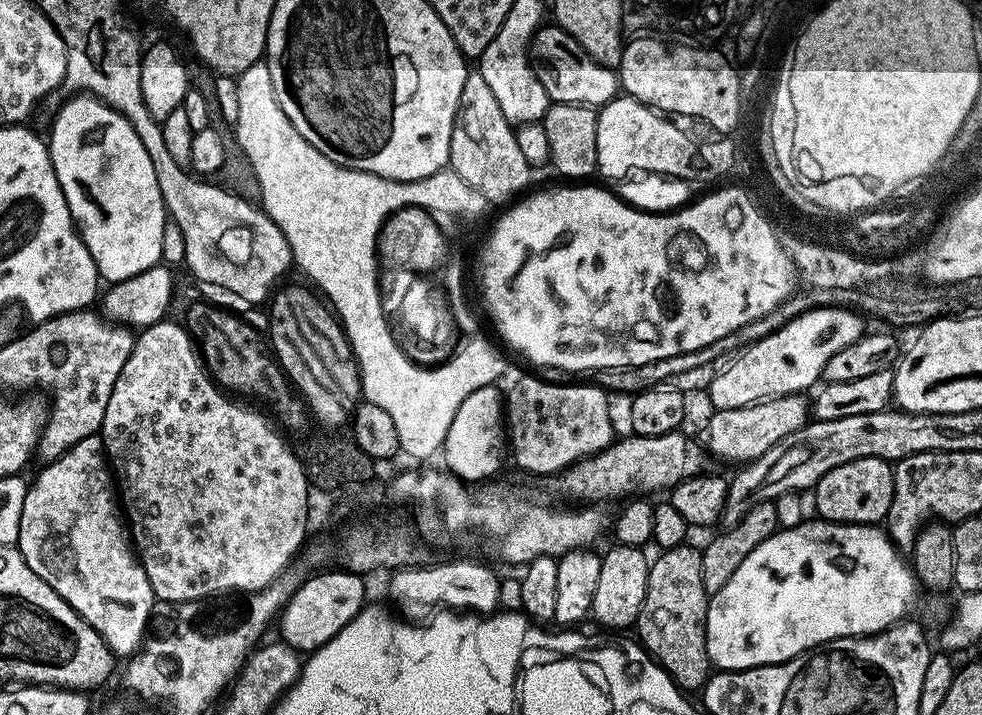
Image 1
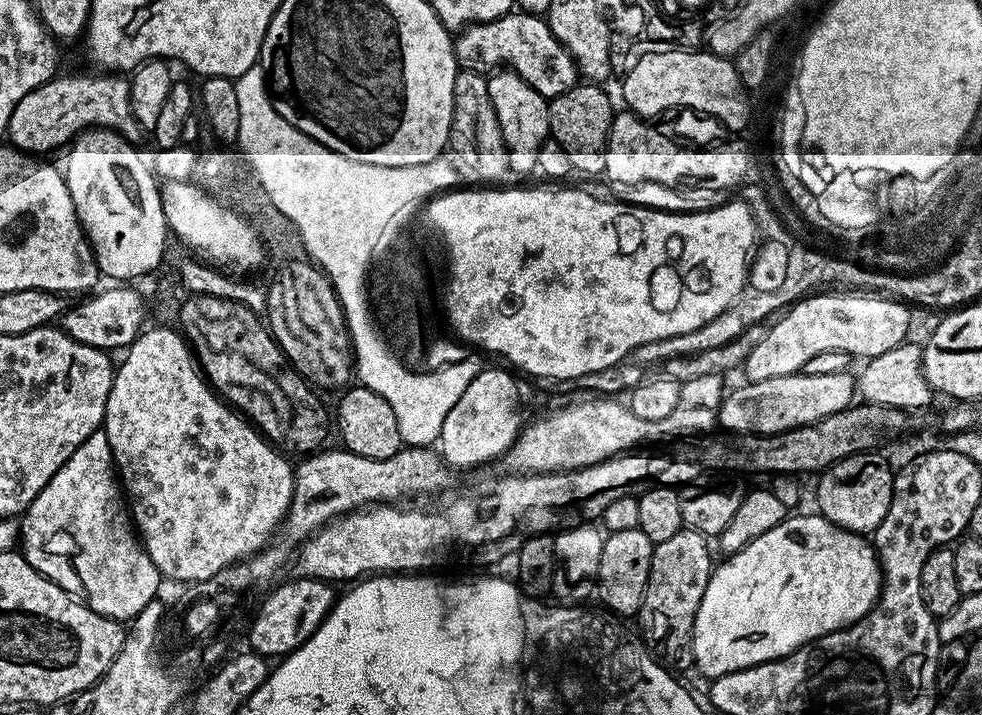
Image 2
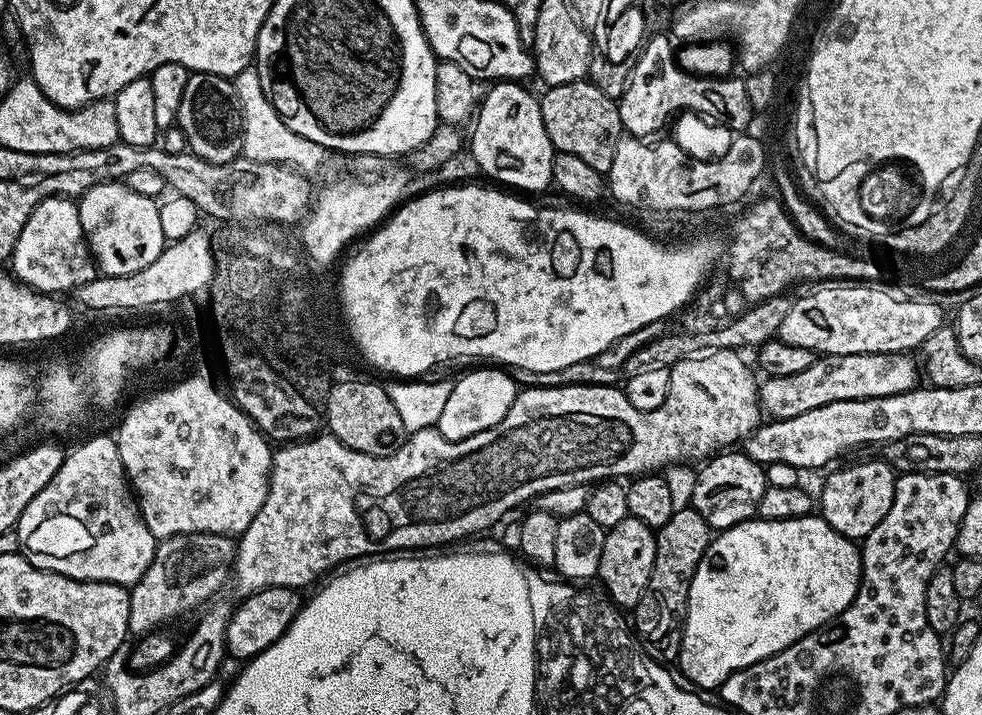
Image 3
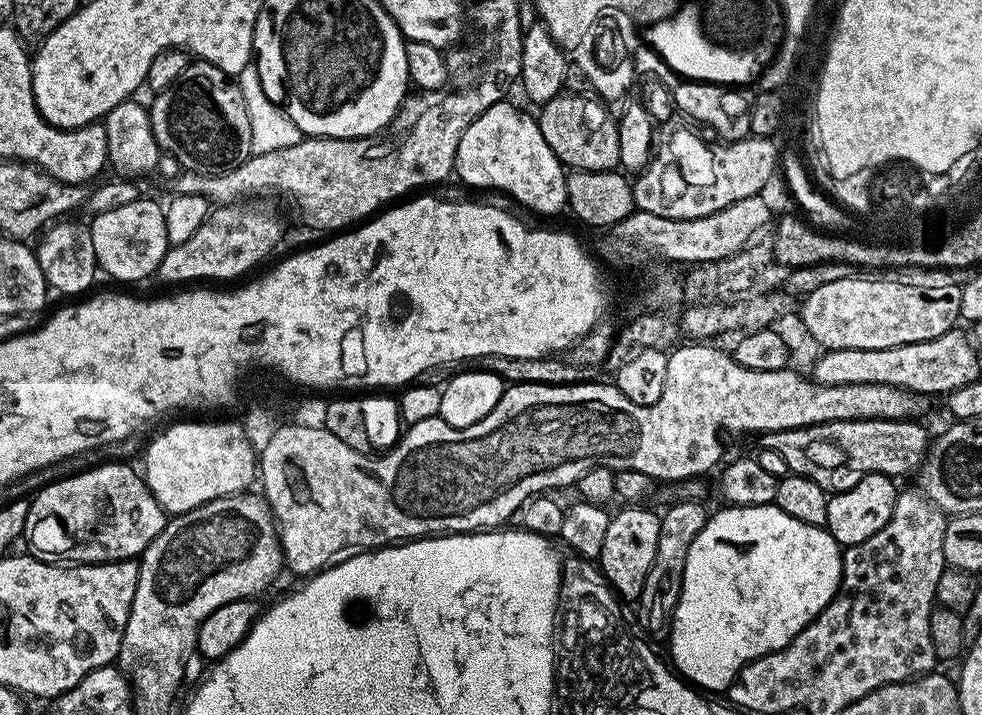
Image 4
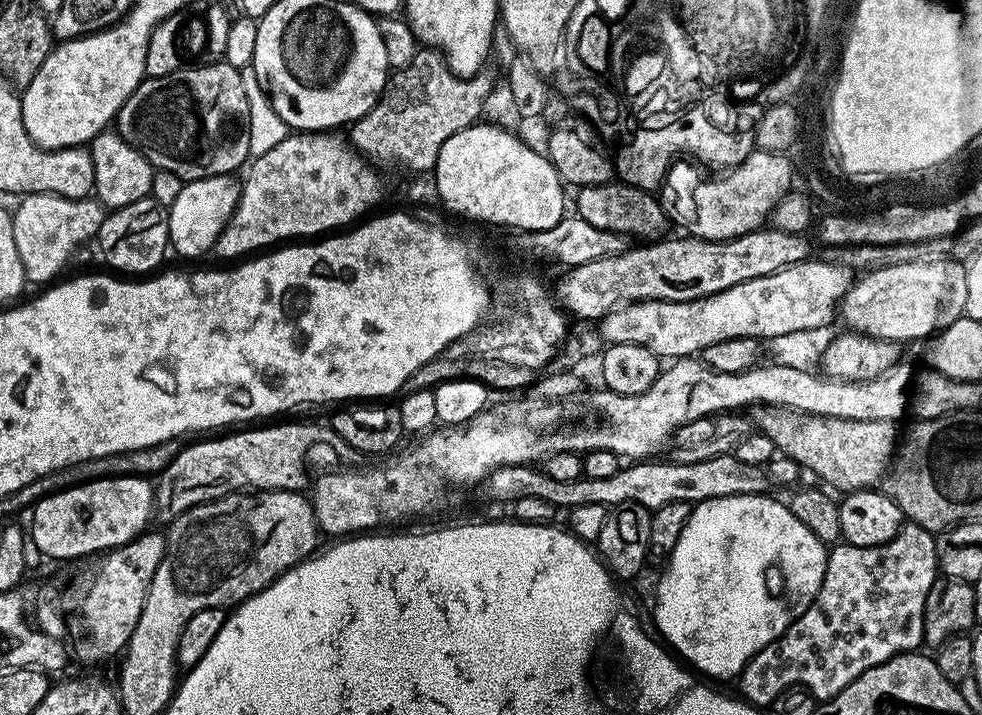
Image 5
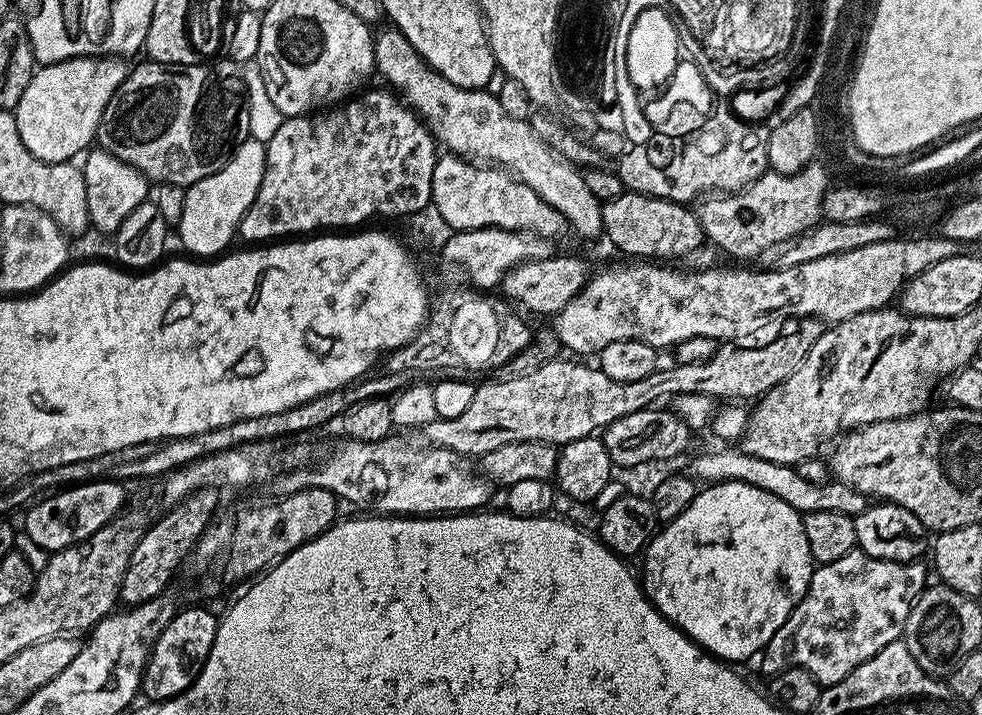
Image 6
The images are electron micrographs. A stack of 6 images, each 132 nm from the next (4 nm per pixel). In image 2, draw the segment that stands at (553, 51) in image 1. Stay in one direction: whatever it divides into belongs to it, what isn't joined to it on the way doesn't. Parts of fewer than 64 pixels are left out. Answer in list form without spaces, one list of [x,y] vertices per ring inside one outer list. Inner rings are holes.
[[[513,10],[485,24],[469,24],[455,37],[454,47],[456,62],[461,69],[488,74],[507,66],[546,98],[562,94],[578,83],[576,64],[571,54],[558,42],[558,38],[554,38],[544,16]]]

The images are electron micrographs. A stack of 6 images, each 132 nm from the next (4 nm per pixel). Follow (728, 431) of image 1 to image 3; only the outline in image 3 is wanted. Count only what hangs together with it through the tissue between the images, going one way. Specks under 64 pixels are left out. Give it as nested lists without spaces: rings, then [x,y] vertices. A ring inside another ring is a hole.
[[[867,352],[845,356],[821,355],[809,368],[789,376],[768,376],[759,385],[760,407],[771,419],[785,420],[794,414],[806,414],[814,406],[826,402],[842,402],[858,398],[882,398],[909,392],[917,387],[918,364],[906,352]]]

